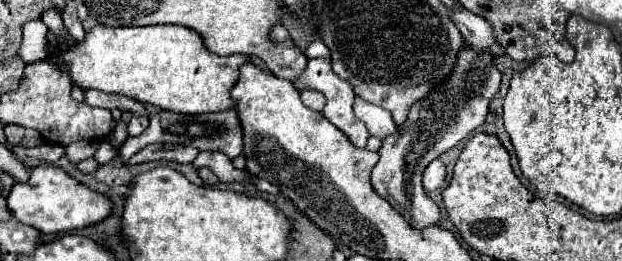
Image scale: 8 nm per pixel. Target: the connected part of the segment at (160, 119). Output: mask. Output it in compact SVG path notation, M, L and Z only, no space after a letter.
M234 109L224 113L208 113L208 115L180 115L172 111L162 111L160 115L150 117L148 129L137 137L129 137L118 149L120 159L126 163L136 151L150 143L170 143L170 145L188 145L198 151L220 151L226 153L230 159L242 155L244 133L242 123L238 121L238 113Z

